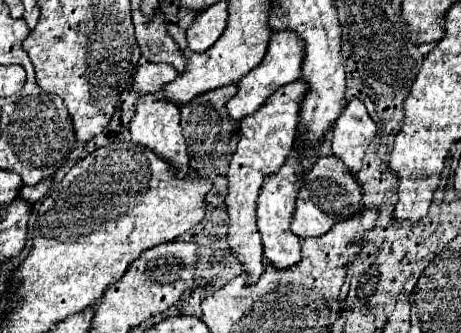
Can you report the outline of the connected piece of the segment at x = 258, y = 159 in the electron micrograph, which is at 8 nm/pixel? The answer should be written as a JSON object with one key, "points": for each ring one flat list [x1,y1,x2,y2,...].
{"points":[[298,78,296,82,286,84,280,90,276,90,254,114,250,114,248,118,240,122,240,142,228,168,226,208,230,216,228,246,230,246,230,252,242,264,242,272,248,276,248,284,258,282,260,274,264,272,262,242,260,242,260,234,256,228,256,220,258,220,256,200,258,200,264,178,270,174,276,174,294,148,302,100,304,100,304,78]]}

